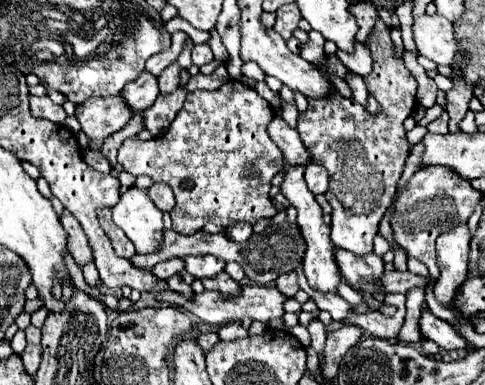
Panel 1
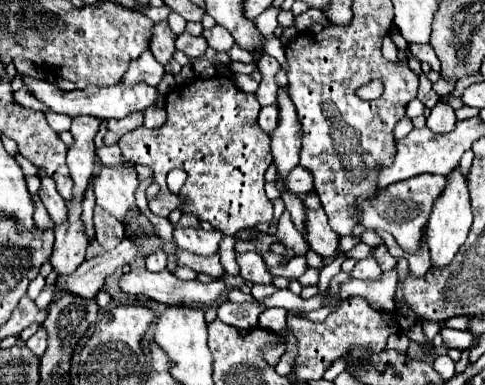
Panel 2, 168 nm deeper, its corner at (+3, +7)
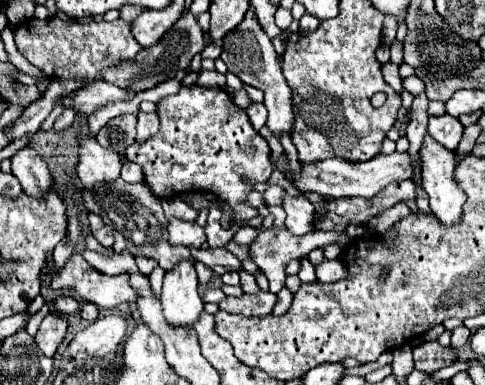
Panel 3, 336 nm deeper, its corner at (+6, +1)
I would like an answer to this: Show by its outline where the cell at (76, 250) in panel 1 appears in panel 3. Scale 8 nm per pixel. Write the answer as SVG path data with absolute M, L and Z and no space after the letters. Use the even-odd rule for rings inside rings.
M23 147L11 155L11 171L21 181L23 191L33 197L43 197L45 191L53 185L47 163L31 147Z

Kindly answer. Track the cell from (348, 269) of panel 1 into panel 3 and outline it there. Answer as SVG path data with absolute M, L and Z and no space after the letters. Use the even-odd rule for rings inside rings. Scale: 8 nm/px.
M285 195L283 199L283 209L287 213L285 219L285 227L293 233L293 235L305 235L313 231L313 213L315 207L313 203L305 197L305 195Z

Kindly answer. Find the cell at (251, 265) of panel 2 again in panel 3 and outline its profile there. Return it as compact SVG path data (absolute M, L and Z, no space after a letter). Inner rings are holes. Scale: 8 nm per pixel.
M191 247L191 255L195 261L201 261L205 263L207 267L211 267L211 271L215 275L223 275L223 273L229 273L229 271L241 271L241 263L237 261L237 257L233 253L229 253L227 249L193 249Z

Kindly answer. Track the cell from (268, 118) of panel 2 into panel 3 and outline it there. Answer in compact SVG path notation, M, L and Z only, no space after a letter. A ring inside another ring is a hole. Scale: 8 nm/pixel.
M249 103L249 107L245 111L247 111L247 117L249 117L251 125L259 131L261 125L265 125L265 121L267 121L267 109L265 109L265 105L263 103Z

